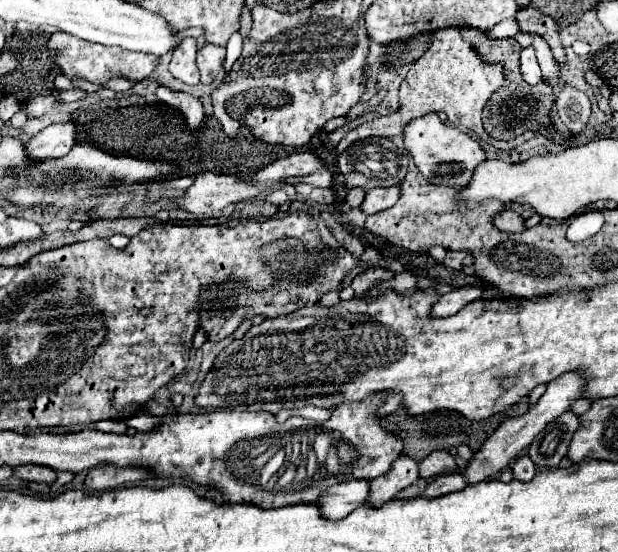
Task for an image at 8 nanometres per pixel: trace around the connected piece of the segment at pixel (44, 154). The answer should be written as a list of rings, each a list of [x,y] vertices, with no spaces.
[[[73,121],[67,123],[53,123],[41,129],[37,135],[31,137],[27,143],[27,153],[31,159],[49,159],[49,157],[63,157],[75,145],[75,129]]]

